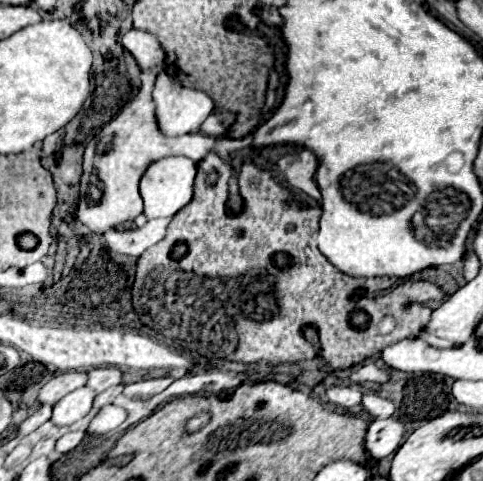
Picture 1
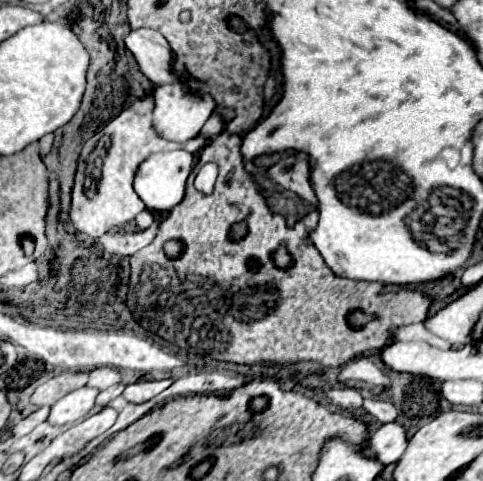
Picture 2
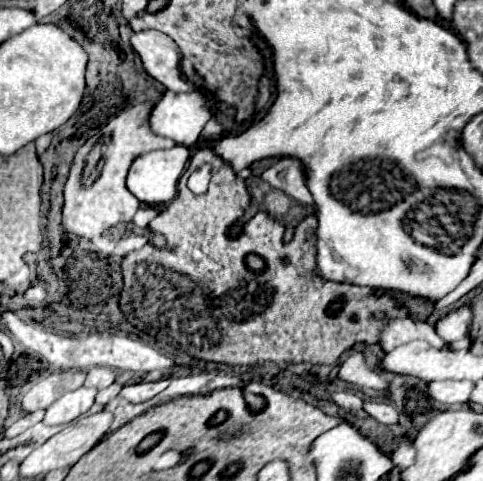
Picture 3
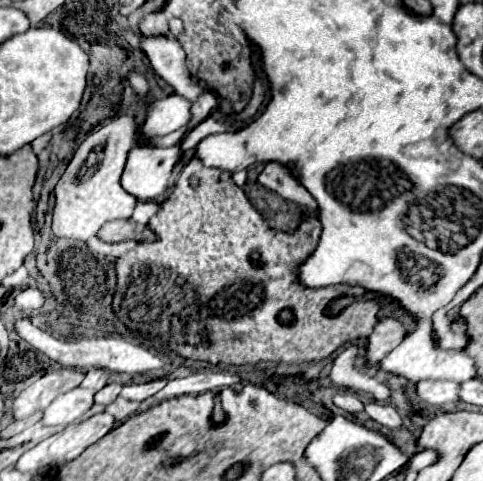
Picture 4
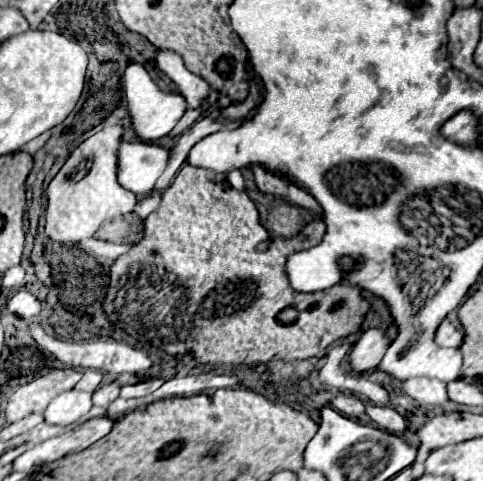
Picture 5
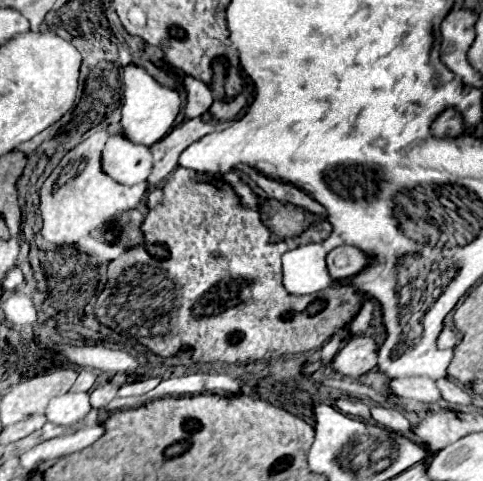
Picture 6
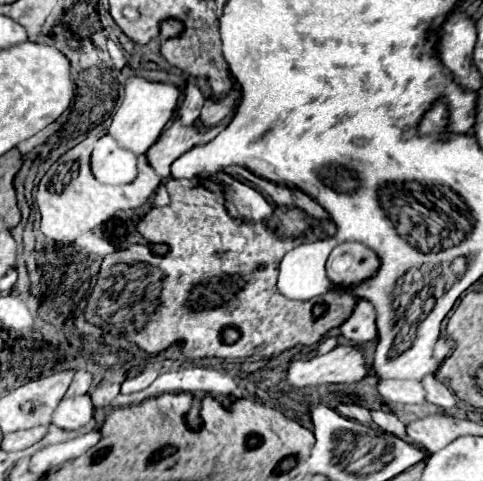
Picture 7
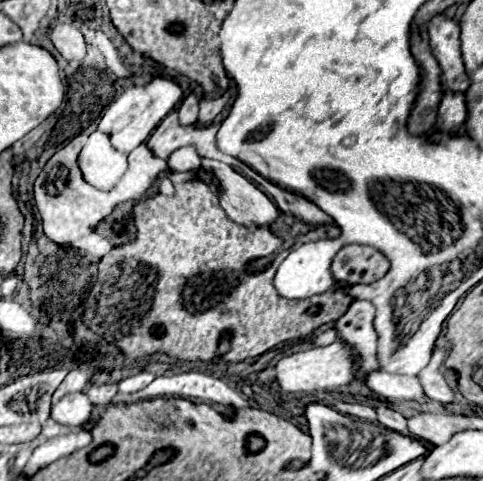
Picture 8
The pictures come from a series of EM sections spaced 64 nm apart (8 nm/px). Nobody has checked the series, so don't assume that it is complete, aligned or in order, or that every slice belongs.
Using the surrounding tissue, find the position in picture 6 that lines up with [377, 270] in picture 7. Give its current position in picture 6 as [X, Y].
[377, 266]

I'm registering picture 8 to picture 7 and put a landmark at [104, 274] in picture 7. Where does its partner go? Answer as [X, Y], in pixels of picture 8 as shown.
[108, 277]

